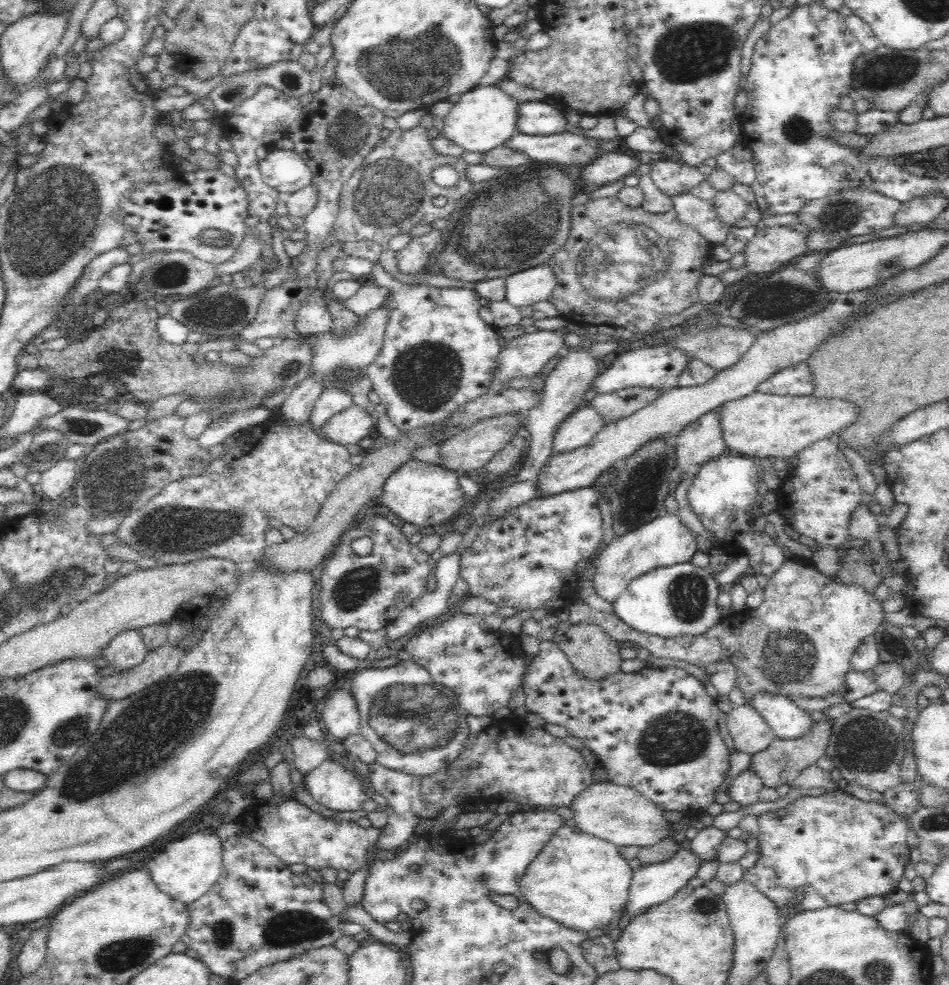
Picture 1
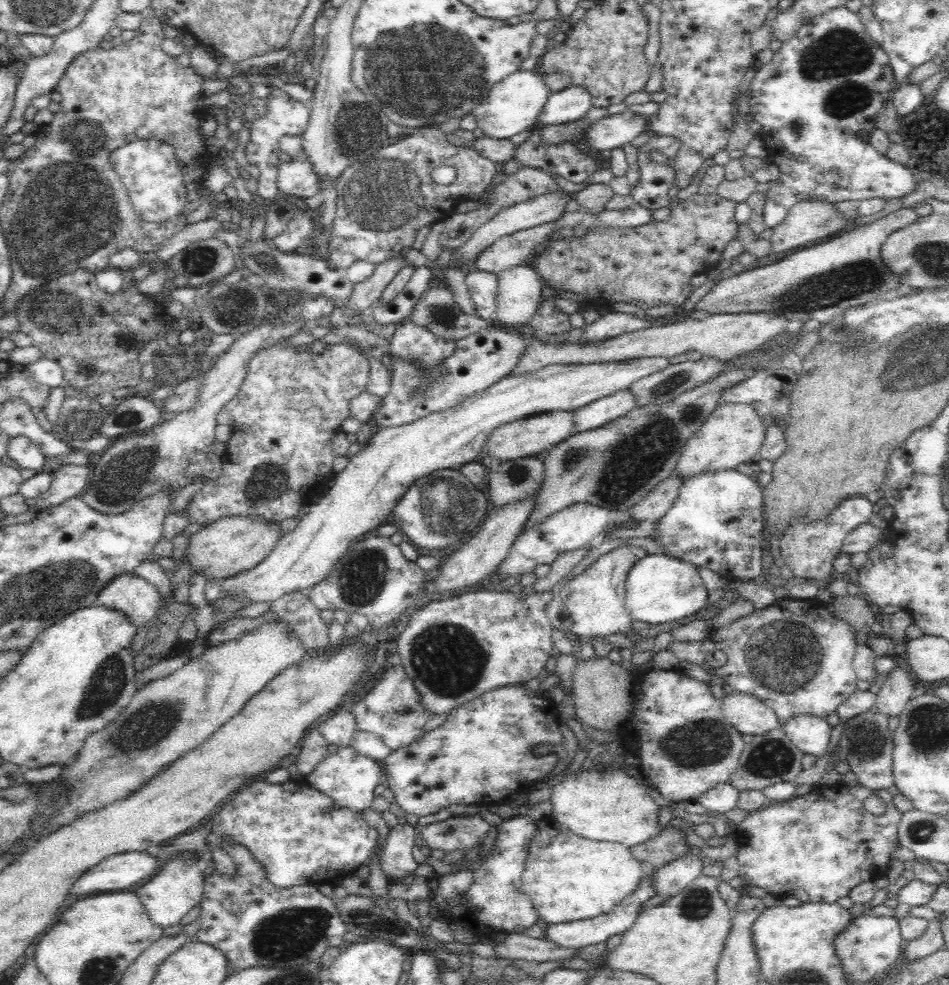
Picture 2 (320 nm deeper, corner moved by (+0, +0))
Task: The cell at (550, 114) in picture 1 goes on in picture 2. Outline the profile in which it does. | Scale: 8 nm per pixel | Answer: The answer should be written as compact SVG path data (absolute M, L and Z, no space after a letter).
M570 86L550 94L538 126L570 123L584 116L592 109L592 95L582 86Z

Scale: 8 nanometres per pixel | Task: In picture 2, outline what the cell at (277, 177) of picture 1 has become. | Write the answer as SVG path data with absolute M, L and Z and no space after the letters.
M292 160L278 167L277 185L279 191L287 196L300 196L305 200L318 194L319 183L310 162Z

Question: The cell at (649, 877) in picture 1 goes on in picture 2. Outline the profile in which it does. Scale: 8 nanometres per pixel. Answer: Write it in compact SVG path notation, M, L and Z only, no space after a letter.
M644 877L635 892L624 898L624 900L620 902L619 905L616 905L610 912L602 914L602 916L598 915L594 918L586 918L586 920L582 919L556 924L545 923L542 939L552 941L565 949L578 949L583 946L590 946L590 944L595 945L599 942L605 942L614 934L626 932L634 924L636 916L641 913L640 904L646 902L648 898L652 898L652 896L654 896L654 891L652 891L650 877Z

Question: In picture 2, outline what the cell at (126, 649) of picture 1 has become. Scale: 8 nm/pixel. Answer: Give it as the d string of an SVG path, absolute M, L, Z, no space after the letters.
M134 572L112 578L98 594L98 604L126 614L134 625L146 624L159 612L158 590Z

